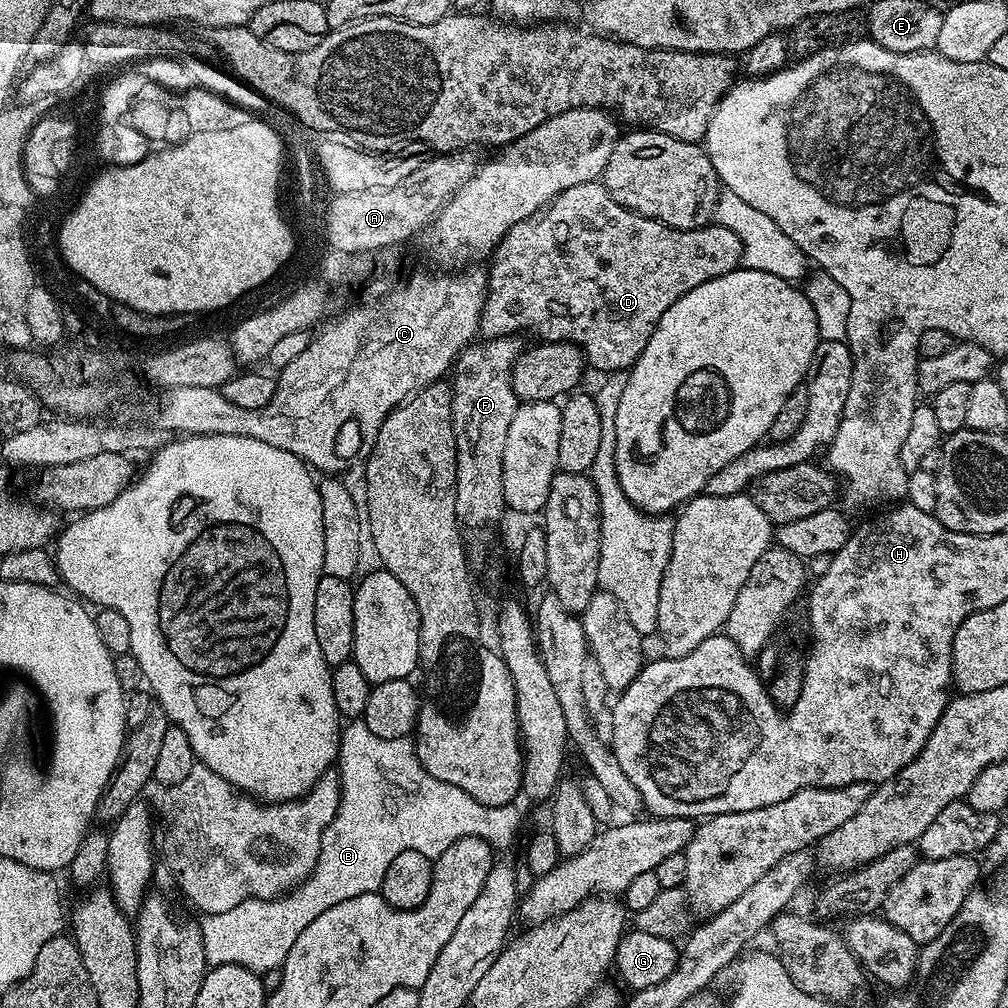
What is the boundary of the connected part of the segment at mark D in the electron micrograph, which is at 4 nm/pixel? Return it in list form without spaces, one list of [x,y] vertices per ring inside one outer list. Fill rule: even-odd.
[[[591,180],[582,182],[582,186],[570,186],[570,190],[562,190],[562,194],[558,194],[558,198],[551,200],[543,212],[510,226],[508,233],[496,245],[492,258],[495,261],[486,268],[488,292],[484,296],[484,305],[480,311],[479,335],[493,340],[503,336],[519,337],[520,332],[533,332],[536,338],[544,342],[576,344],[584,350],[584,359],[591,367],[593,364],[600,374],[607,374],[631,369],[642,354],[642,350],[646,350],[646,342],[650,342],[650,334],[654,334],[654,326],[658,326],[658,318],[662,318],[662,314],[666,314],[666,310],[670,310],[670,306],[674,306],[674,302],[678,302],[682,294],[690,294],[694,286],[702,286],[702,282],[710,282],[710,278],[722,278],[722,274],[730,274],[734,269],[741,267],[744,247],[738,234],[734,234],[734,230],[726,230],[721,224],[715,222],[706,228],[678,230],[657,220],[640,216],[626,206],[618,206],[618,202],[610,198],[603,182]]]

